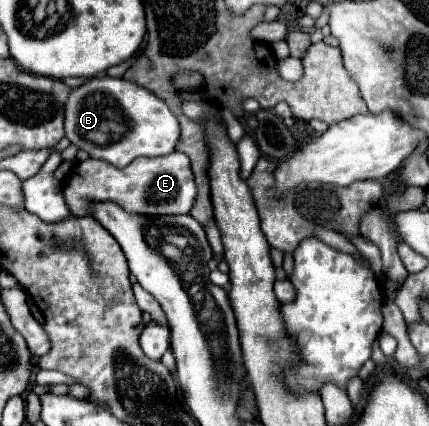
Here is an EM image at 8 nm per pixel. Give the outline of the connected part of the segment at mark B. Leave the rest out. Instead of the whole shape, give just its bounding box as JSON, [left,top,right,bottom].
[65,76,181,168]

